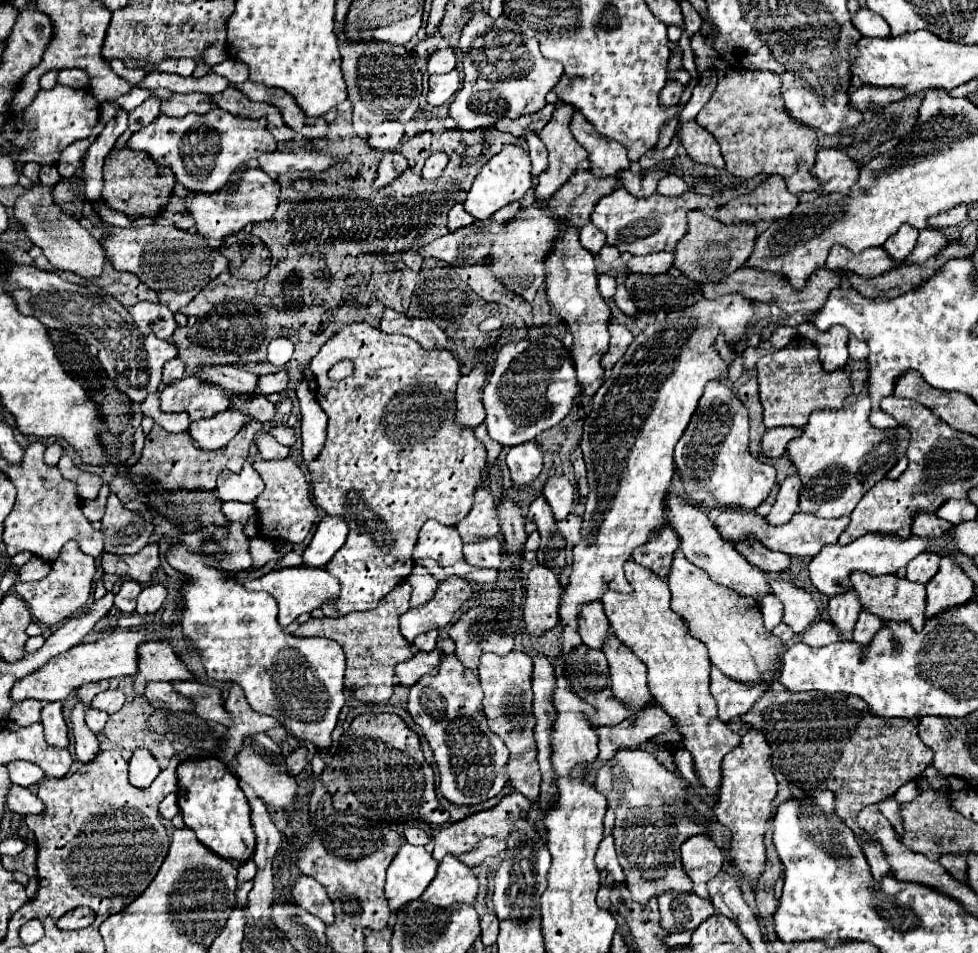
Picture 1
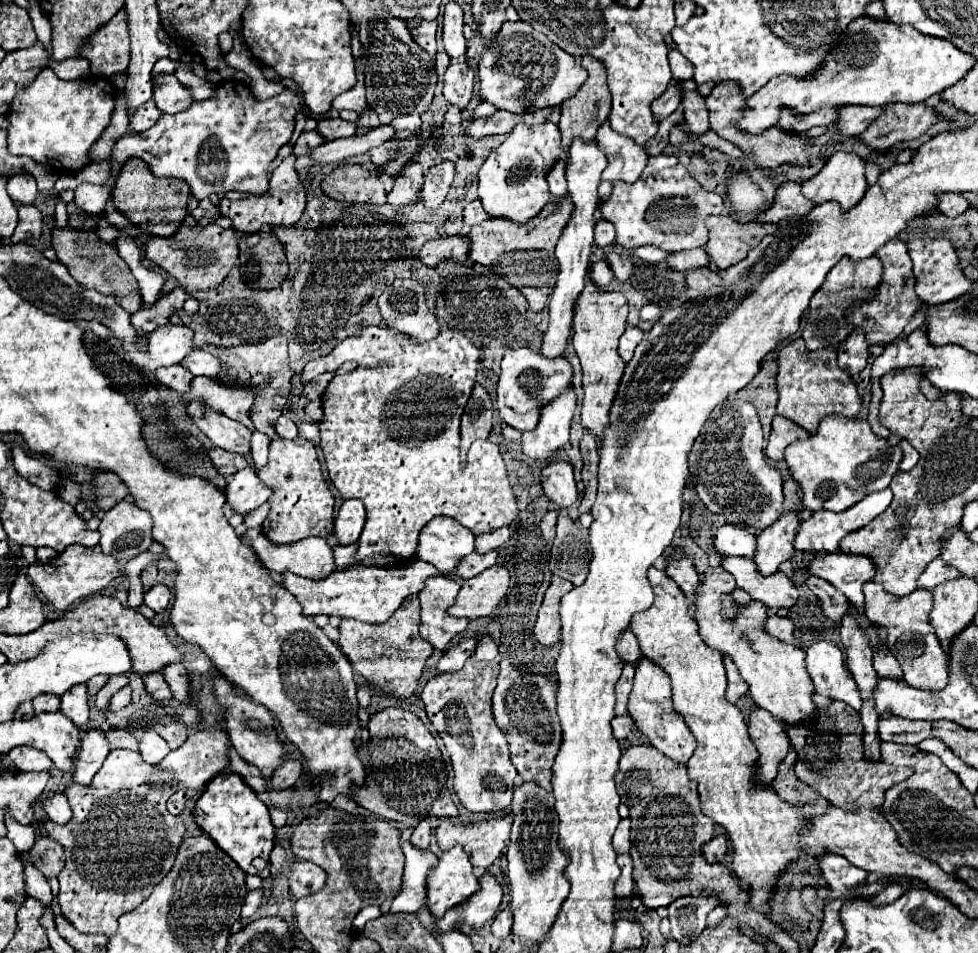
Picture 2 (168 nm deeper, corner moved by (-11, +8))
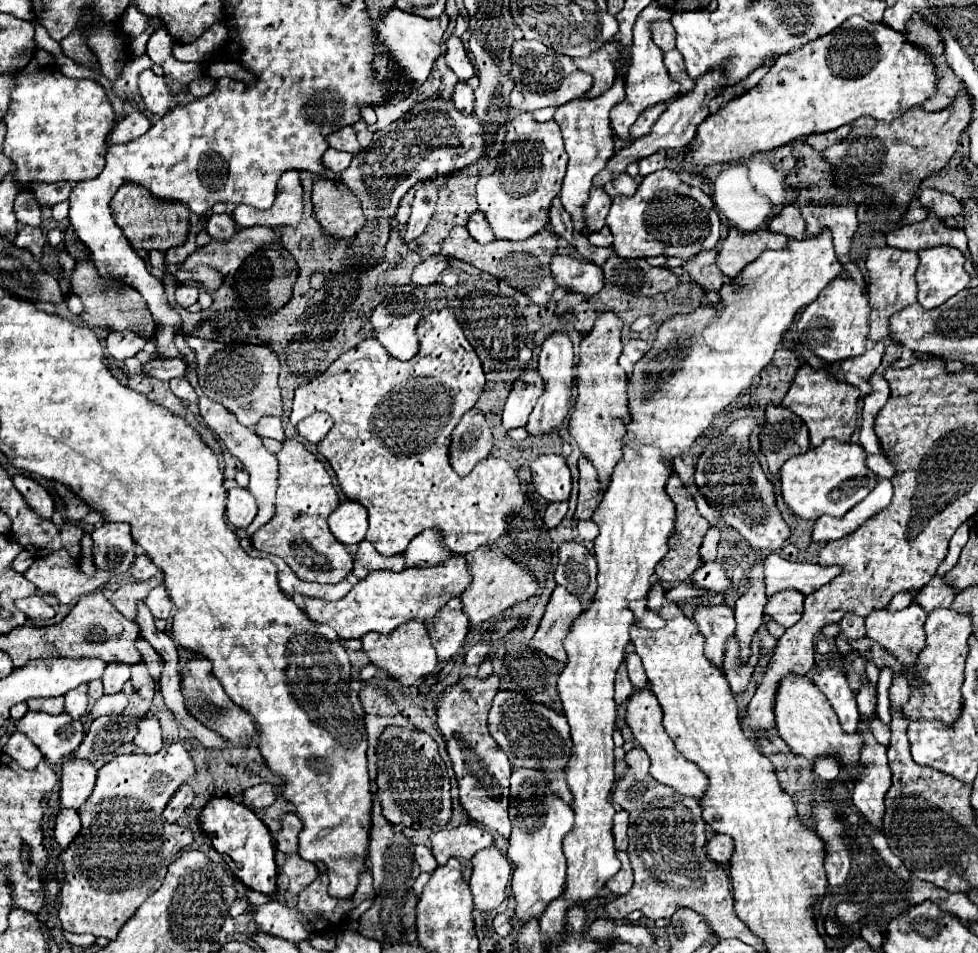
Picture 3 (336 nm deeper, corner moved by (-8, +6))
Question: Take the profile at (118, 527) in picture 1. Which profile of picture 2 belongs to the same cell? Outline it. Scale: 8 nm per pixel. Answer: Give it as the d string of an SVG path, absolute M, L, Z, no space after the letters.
M119 501L99 525L101 549L117 561L129 561L151 545L151 515L133 503Z

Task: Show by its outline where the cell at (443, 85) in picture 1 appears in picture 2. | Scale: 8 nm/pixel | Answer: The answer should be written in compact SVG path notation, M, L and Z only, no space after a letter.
M451 61L445 71L445 99L459 109L465 109L473 97L473 75L475 71L465 61Z

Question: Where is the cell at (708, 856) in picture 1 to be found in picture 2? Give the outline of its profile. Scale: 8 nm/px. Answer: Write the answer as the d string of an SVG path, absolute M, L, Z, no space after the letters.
M725 835L713 837L713 839L703 847L703 855L707 857L707 861L721 861L721 859L727 855L727 837L725 837Z

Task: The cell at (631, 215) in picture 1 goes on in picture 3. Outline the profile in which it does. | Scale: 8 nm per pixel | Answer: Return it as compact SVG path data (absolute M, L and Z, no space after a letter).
M660 169L638 185L632 197L612 199L606 225L614 235L614 251L620 257L668 255L688 259L704 249L714 249L720 239L720 217L712 197L686 185L676 171Z

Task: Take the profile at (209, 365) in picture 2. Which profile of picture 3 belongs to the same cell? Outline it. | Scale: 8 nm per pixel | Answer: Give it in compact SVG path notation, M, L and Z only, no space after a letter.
M154 359L144 365L144 373L168 381L174 377L184 377L188 373L188 365L184 359Z

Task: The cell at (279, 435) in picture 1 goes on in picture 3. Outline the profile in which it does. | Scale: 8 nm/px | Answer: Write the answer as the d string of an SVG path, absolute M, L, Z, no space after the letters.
M262 417L256 423L256 433L262 437L272 437L276 441L284 441L284 429L282 429L282 419L280 417Z

